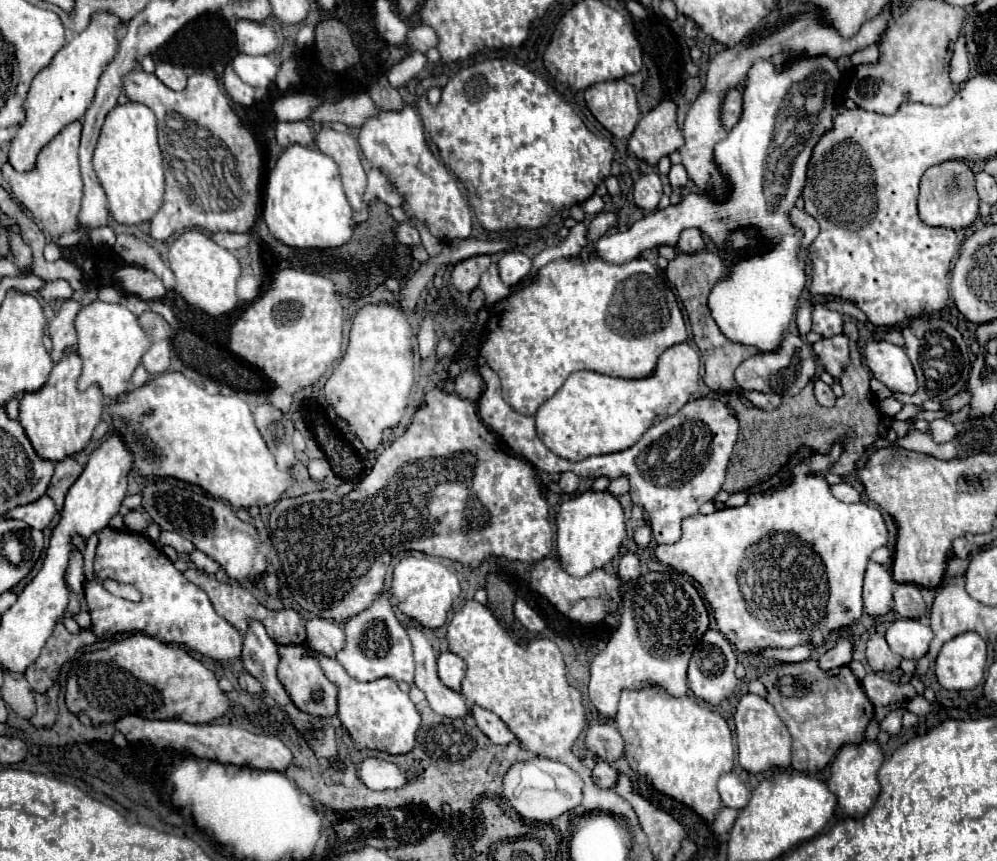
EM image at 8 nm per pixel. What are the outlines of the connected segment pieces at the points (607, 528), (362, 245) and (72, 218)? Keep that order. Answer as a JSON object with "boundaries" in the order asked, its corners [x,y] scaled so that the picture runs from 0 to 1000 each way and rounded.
{"boundaries":[[[[587,570],[567,582],[559,596],[559,642],[569,666],[585,670],[595,661],[607,659],[621,640],[627,626],[627,598],[621,580],[611,570]]],[[[374,231],[370,238],[370,254],[364,259],[358,259],[352,280],[348,280],[348,285],[342,285],[336,289],[292,289],[272,275],[272,271],[262,252],[254,264],[254,273],[258,273],[264,282],[268,282],[276,292],[276,296],[286,301],[292,310],[328,322],[336,329],[338,340],[358,347],[358,345],[372,340],[388,322],[404,324],[410,317],[412,289],[398,280],[396,264],[398,264],[398,257],[390,250],[390,238],[386,238],[380,231]]],[[[73,141],[61,154],[57,154],[41,175],[35,187],[35,196],[31,199],[15,199],[11,189],[3,192],[3,206],[11,215],[11,222],[19,236],[23,236],[33,252],[37,252],[45,266],[45,271],[55,278],[65,271],[79,266],[79,243],[83,229],[83,210],[79,201],[79,159],[81,159],[81,143]]]]}

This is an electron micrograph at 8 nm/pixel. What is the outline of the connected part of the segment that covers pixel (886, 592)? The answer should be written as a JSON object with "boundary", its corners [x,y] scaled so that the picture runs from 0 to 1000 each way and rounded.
{"boundary":[[[872,652],[868,666],[868,679],[866,679],[866,700],[870,714],[884,717],[892,712],[896,703],[896,684],[898,684],[898,675],[892,668],[892,663],[886,656]]]}

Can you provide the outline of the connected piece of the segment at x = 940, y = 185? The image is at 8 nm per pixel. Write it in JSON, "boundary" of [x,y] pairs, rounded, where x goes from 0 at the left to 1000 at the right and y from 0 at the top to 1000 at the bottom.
{"boundary":[[[948,187],[928,199],[922,224],[922,252],[932,264],[968,266],[978,259],[978,254],[982,252],[982,226],[978,222],[978,203],[968,187]]]}

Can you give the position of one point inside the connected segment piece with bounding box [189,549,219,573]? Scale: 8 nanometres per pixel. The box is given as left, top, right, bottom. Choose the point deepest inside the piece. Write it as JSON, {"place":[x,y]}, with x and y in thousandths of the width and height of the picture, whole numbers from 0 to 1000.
{"place":[206,654]}

